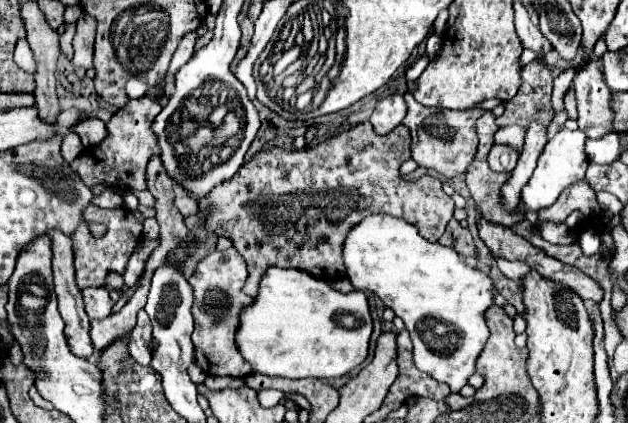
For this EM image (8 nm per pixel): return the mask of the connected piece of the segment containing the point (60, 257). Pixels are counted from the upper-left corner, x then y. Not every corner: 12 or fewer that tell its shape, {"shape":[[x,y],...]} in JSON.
{"shape":[[71,240],[53,242],[53,278],[65,336],[75,356],[89,358],[89,318],[75,282]]}

